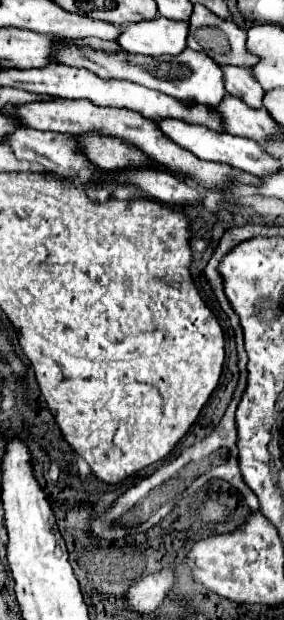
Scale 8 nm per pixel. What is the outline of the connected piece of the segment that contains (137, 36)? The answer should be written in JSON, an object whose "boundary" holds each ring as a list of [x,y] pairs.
{"boundary":[[[156,17],[150,21],[122,27],[116,43],[128,53],[140,55],[178,55],[186,47],[188,23]]]}

